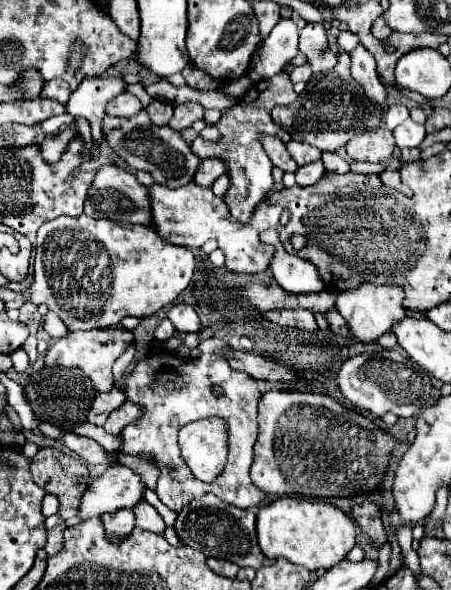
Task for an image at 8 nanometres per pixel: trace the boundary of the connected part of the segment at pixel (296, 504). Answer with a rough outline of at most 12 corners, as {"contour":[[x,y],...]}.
{"contour":[[281,497],[259,511],[269,559],[331,569],[355,523],[331,503]]}

